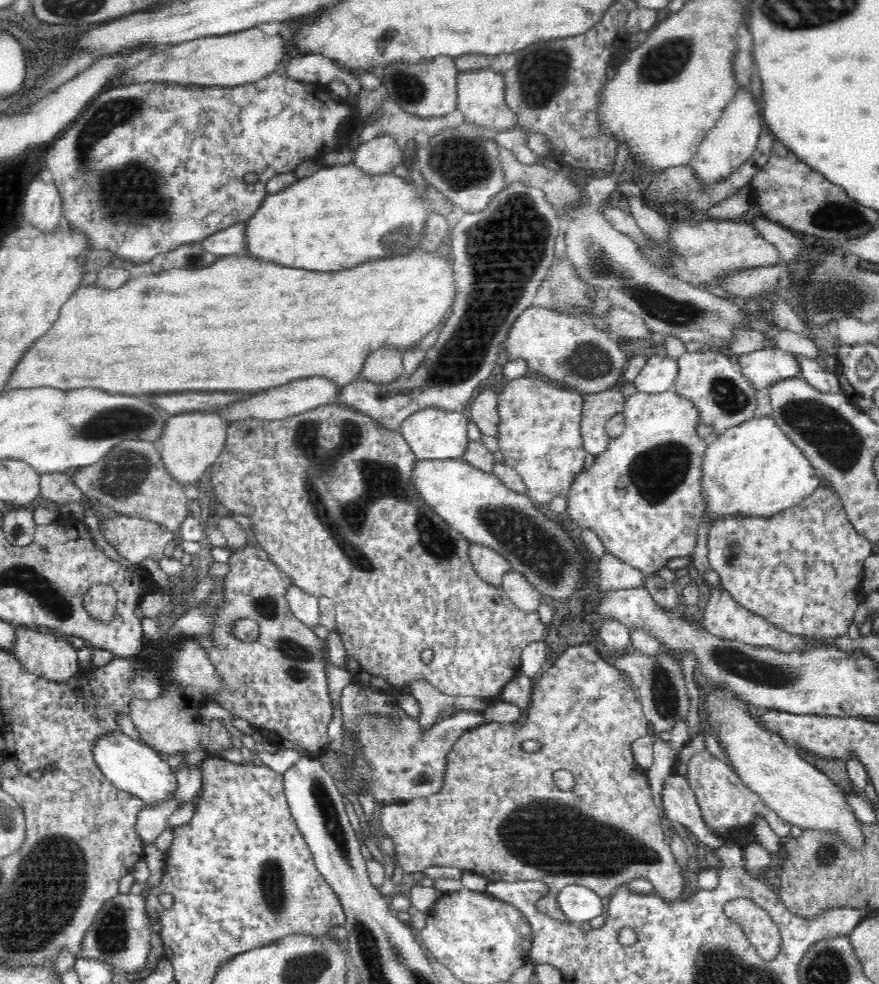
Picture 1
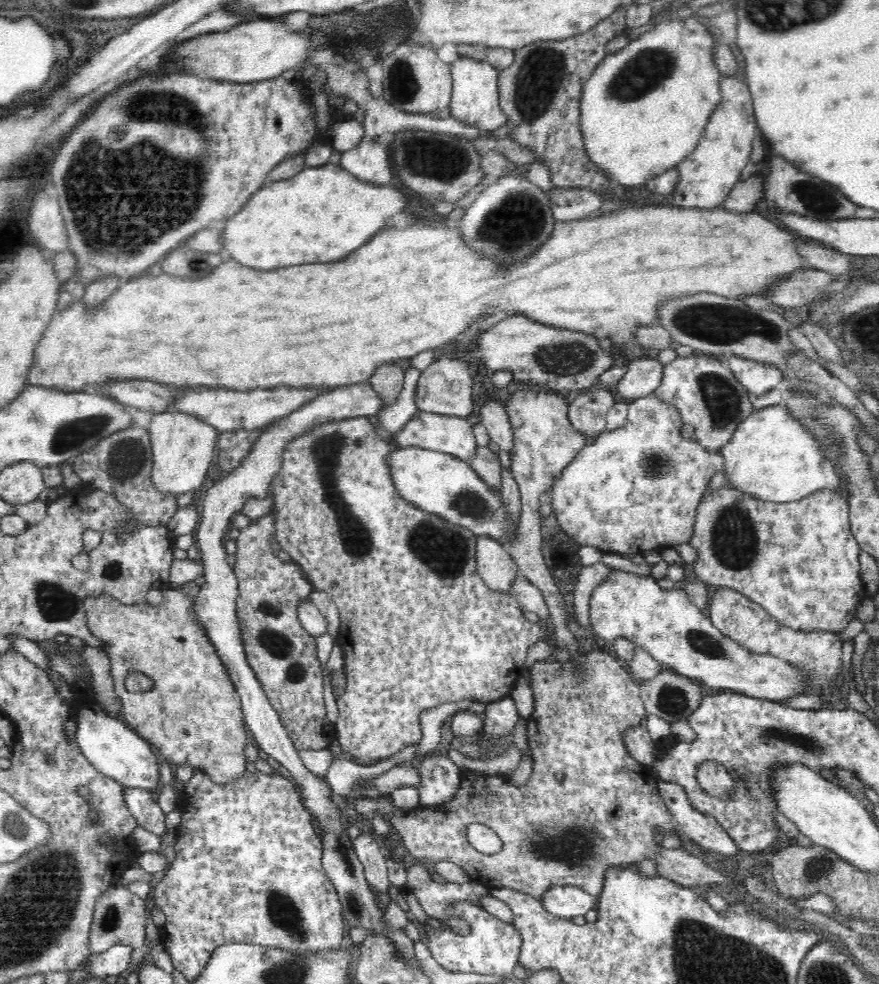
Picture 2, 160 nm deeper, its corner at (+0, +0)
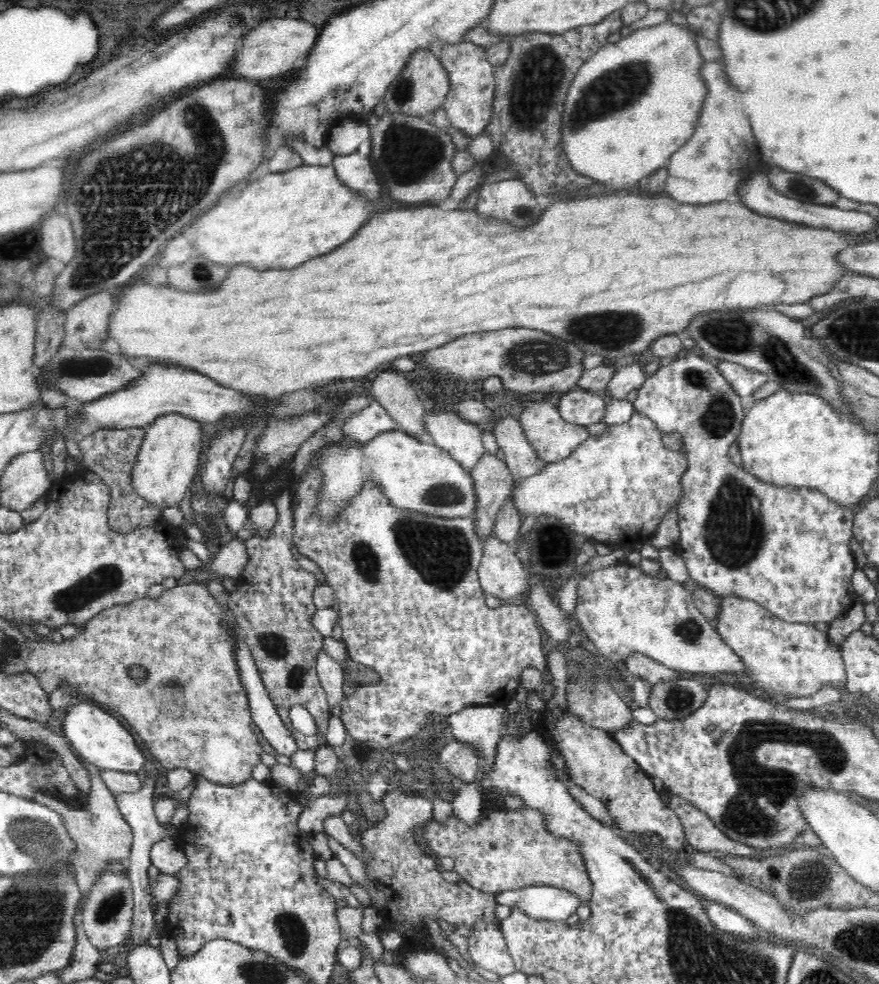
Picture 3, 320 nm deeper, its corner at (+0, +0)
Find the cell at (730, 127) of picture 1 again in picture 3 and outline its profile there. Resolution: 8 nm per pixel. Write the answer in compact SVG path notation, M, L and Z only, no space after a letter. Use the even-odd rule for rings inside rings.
M704 62L704 80L708 82L708 98L704 97L704 110L700 110L700 118L696 122L696 134L680 147L667 162L667 179L665 194L682 204L707 205L733 198L738 190L740 176L736 170L746 168L748 152L754 144L750 144L752 126L748 118L740 112L738 94L730 90L725 64L722 62Z

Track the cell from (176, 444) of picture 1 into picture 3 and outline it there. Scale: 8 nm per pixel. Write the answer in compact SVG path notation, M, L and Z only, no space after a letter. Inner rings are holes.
M166 414L153 420L145 429L143 444L140 445L138 460L131 474L131 485L136 494L154 506L165 509L178 505L198 472L202 428L196 420L190 420L183 414Z

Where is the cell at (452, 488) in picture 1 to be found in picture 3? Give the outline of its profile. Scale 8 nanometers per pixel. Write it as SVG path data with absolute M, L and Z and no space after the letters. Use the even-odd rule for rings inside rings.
M402 431L380 433L371 441L365 442L364 446L355 449L344 449L340 441L333 439L333 443L326 443L321 450L323 453L319 456L319 470L323 470L323 490L319 498L318 513L323 519L333 518L338 511L344 510L346 504L360 491L360 486L369 479L379 483L379 488L387 495L392 506L406 510L418 510L424 514L453 519L474 517L475 510L478 509L471 473L438 445L419 441Z

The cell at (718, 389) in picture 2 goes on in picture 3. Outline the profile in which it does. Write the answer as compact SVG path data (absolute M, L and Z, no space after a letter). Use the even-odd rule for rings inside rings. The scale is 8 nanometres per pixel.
M692 354L684 358L676 358L666 366L658 367L653 376L647 378L644 385L639 388L638 396L633 402L634 412L638 411L640 414L647 415L648 418L655 422L660 432L670 434L677 432L683 440L682 453L687 457L687 472L683 474L682 478L682 498L679 500L679 509L677 510L678 526L680 529L680 540L678 540L678 554L685 560L685 565L688 575L694 582L700 585L700 588L715 592L718 596L728 597L734 596L738 598L747 598L765 606L765 608L777 618L788 623L800 623L801 625L815 625L823 622L830 625L834 620L842 617L848 609L858 600L856 592L852 587L852 578L854 578L854 571L856 564L850 549L850 540L854 534L853 520L854 512L852 508L842 506L838 502L834 502L816 489L798 489L792 488L790 485L768 485L764 481L756 480L752 473L745 472L742 467L737 467L730 461L728 457L728 450L734 444L736 438L739 438L740 426L745 417L742 412L742 404L740 403L740 396L735 393L735 390L720 374L719 367L716 361L703 355L697 356Z

